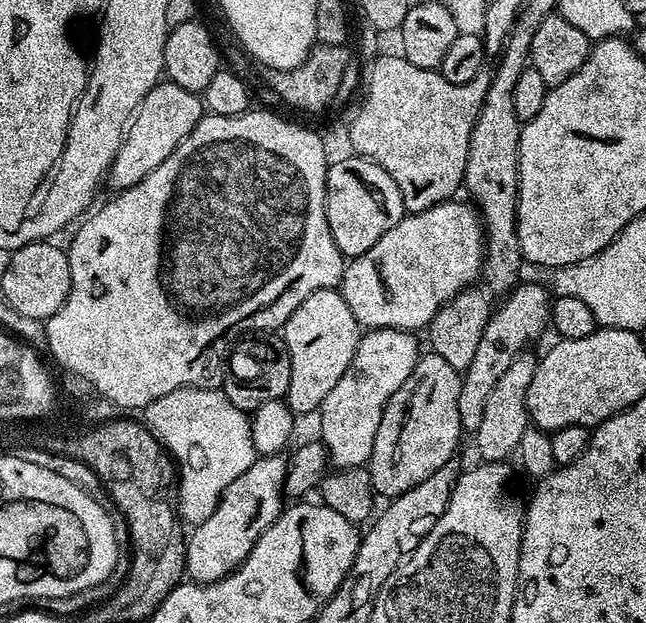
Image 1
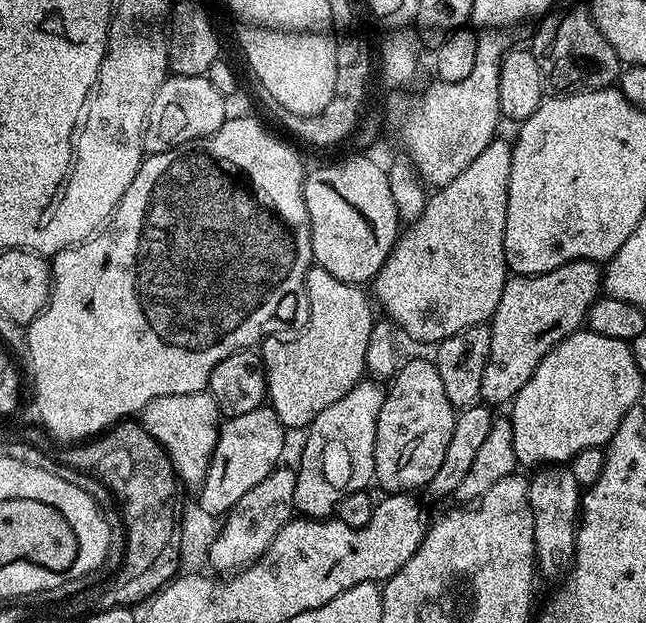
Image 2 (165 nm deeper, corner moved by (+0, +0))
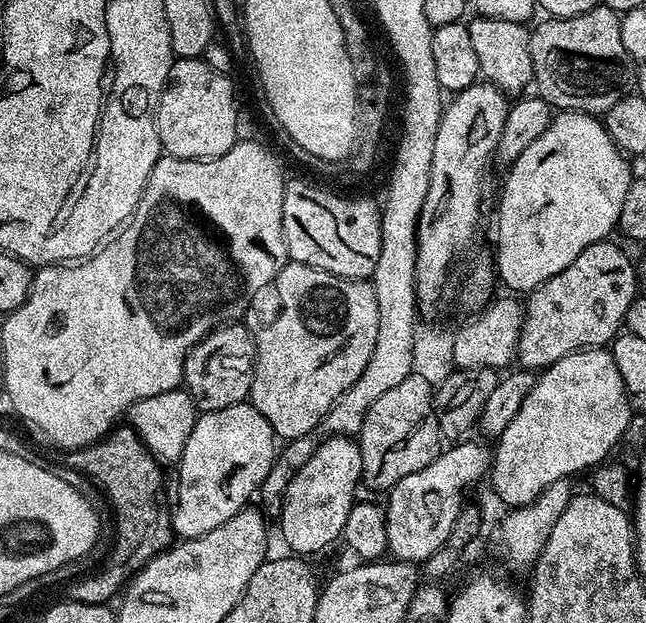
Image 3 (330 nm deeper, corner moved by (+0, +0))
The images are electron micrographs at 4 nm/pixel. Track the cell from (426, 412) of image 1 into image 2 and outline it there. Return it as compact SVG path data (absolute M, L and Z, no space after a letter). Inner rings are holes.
M431 359L401 363L387 385L376 423L375 483L380 483L388 494L412 494L417 491L415 488L427 489L434 474L438 474L438 466L442 466L442 458L446 458L456 413Z

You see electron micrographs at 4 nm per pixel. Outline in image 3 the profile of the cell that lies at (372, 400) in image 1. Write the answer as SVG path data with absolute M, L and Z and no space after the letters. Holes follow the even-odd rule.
M330 436L317 443L306 466L292 476L280 502L280 536L289 553L308 558L311 552L320 552L343 537L346 514L357 499L356 487L361 487L363 474L360 446L353 437Z

